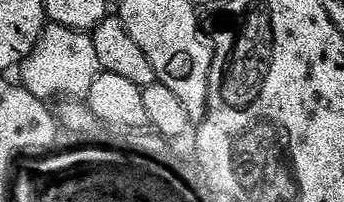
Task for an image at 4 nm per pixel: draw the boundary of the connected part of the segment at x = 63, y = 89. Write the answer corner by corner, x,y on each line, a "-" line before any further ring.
50,23
39,38
35,50
31,50
28,58
20,64
19,83
46,102
53,102
58,98
85,98
101,71
99,57
95,54
95,42
90,33

